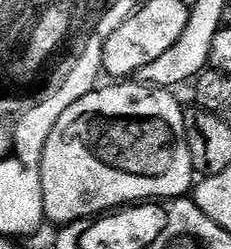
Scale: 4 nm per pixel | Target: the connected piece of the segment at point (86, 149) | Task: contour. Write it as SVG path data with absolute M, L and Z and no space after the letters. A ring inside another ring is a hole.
M108 84L103 88L97 88L84 93L78 101L70 104L66 112L58 115L52 122L52 131L44 145L42 152L42 164L40 165L40 179L42 180L42 204L44 205L44 216L49 223L57 222L57 227L63 228L69 222L77 222L83 218L95 218L103 216L117 208L127 207L129 204L144 204L149 200L171 200L185 197L193 189L194 171L190 160L190 148L186 144L186 128L184 127L185 107L175 98L175 93L164 88L146 86L143 84Z

